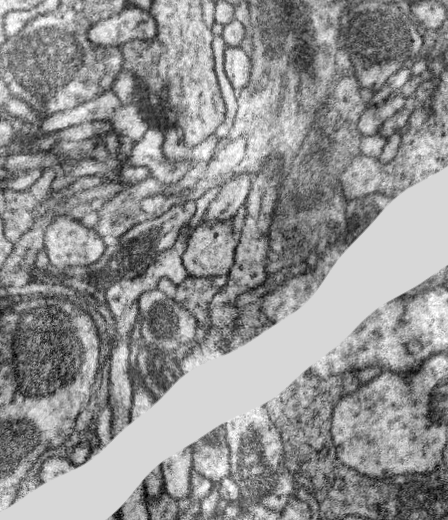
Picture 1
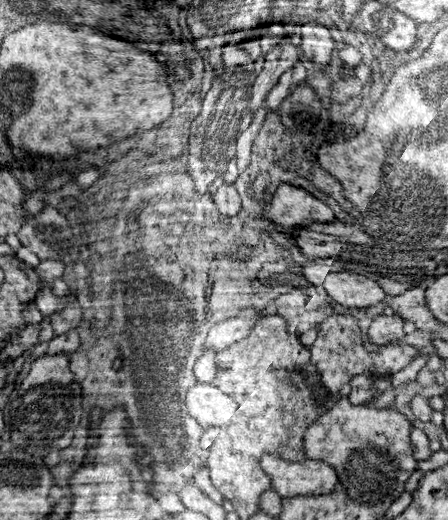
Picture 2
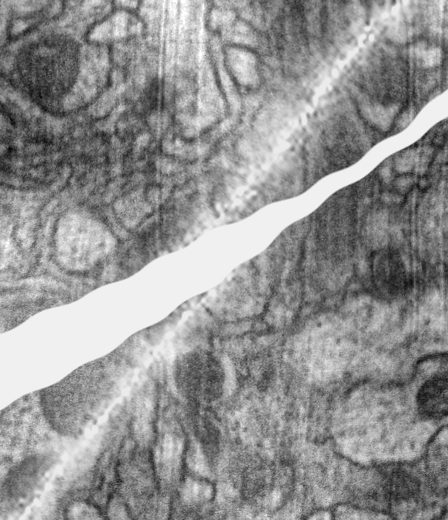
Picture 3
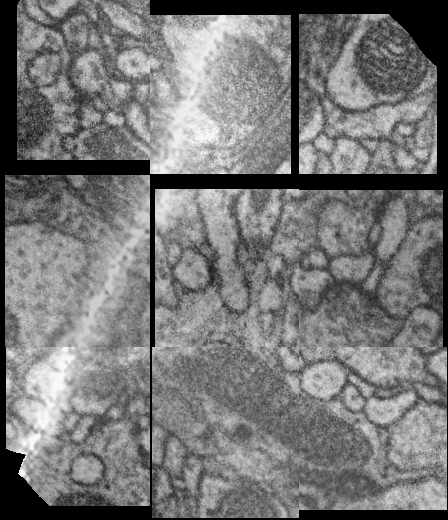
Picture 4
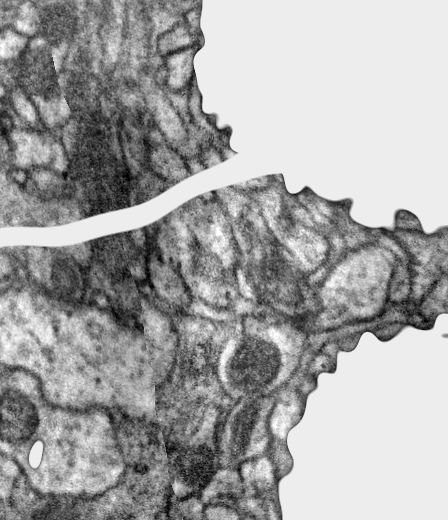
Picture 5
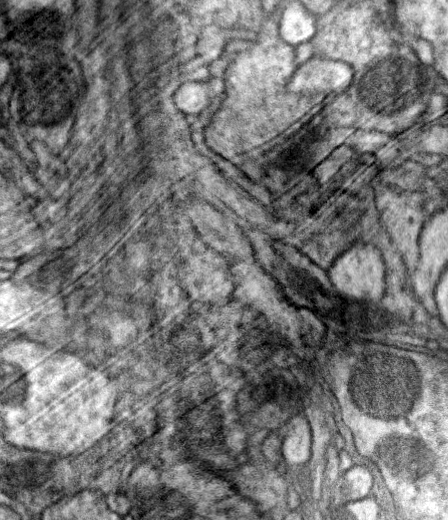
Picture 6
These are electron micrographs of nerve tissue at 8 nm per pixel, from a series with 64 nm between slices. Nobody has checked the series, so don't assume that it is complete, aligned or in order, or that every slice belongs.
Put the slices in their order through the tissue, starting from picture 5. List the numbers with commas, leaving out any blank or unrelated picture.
5, 3, 1, 6, 4, 2

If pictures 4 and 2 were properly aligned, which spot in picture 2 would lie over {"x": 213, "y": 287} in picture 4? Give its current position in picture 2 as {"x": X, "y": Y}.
{"x": 224, "y": 234}

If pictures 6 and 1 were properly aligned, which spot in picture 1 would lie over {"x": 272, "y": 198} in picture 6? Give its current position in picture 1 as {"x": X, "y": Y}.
{"x": 172, "y": 170}

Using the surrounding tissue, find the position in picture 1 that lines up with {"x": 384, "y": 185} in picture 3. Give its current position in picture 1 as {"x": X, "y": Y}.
{"x": 364, "y": 131}

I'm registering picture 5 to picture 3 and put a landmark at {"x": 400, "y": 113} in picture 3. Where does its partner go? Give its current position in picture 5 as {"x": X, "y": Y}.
{"x": 33, "y": 106}

